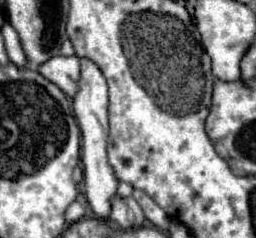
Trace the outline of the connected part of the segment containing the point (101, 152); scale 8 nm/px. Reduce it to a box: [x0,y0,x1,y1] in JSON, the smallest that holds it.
[74,58,118,222]

